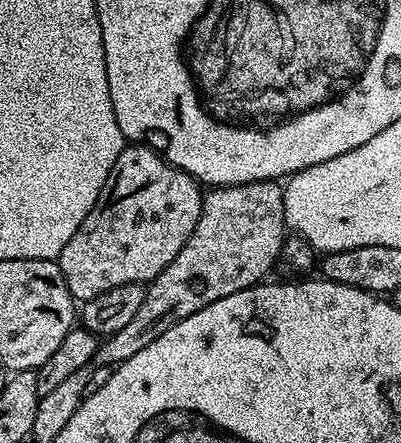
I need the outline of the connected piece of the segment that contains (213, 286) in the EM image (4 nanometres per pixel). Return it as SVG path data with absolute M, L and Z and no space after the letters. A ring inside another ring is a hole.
M276 181L210 189L202 197L199 222L182 250L148 283L143 304L131 322L98 345L92 365L121 363L203 306L260 283L284 251L287 229L283 192Z

